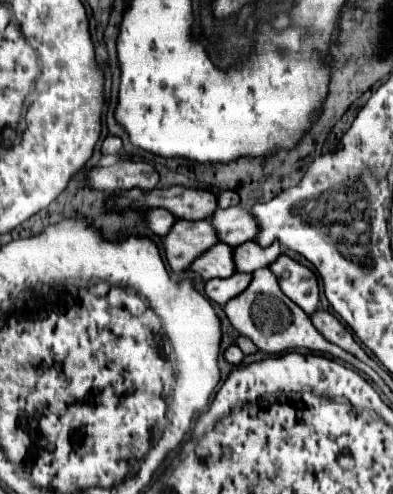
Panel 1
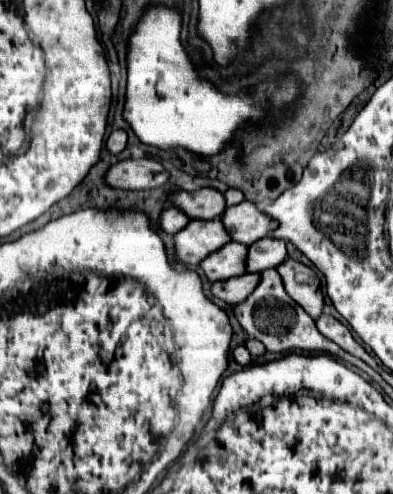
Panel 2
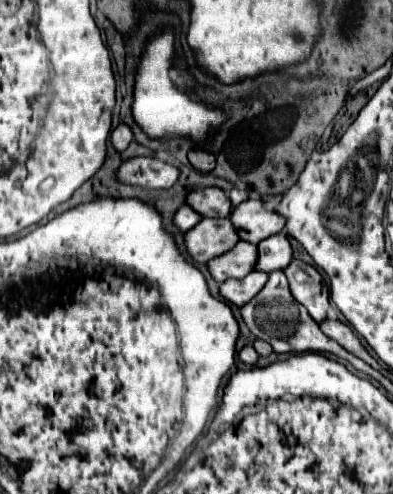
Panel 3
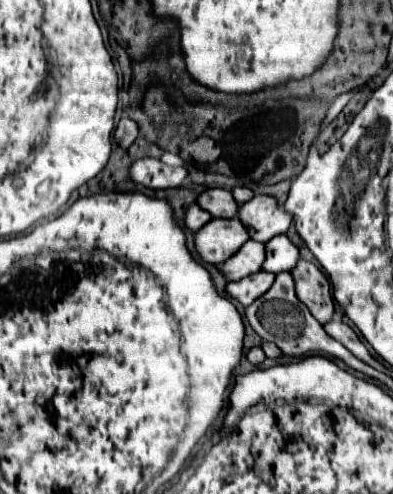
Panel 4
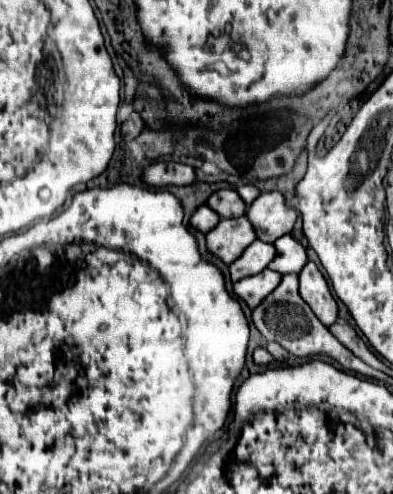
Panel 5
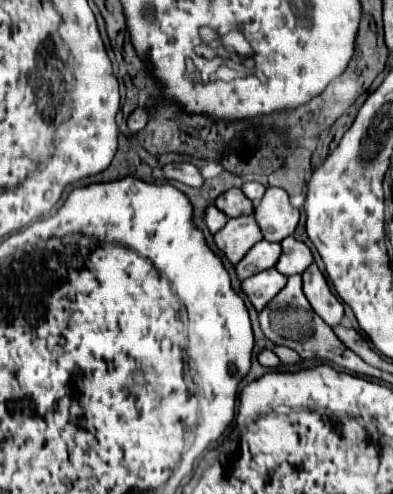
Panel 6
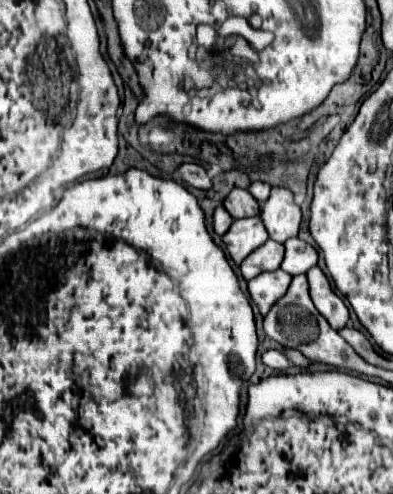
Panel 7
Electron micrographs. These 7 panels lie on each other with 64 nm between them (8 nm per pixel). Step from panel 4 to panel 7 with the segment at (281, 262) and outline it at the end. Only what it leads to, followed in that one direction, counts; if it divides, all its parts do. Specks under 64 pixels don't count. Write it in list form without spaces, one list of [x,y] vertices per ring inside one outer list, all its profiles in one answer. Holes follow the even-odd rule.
[[[292,238],[284,246],[286,246],[286,256],[282,262],[282,270],[290,272],[292,276],[306,274],[312,266],[318,264],[318,252],[308,242],[300,238]]]

